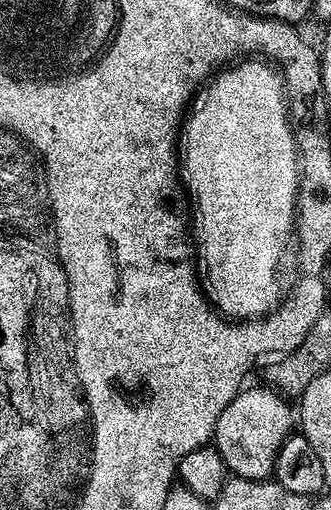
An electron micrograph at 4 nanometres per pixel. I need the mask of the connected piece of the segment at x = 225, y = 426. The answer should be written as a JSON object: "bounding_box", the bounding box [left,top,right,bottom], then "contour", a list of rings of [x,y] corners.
{"bounding_box":[212,389,292,479],"contour":[[[243,389],[231,400],[228,408],[220,412],[220,420],[216,420],[214,425],[212,445],[224,460],[231,475],[240,478],[269,479],[274,473],[278,452],[284,440],[292,433],[292,406],[290,410],[289,404],[286,403],[289,401],[271,389],[265,389]]]}

